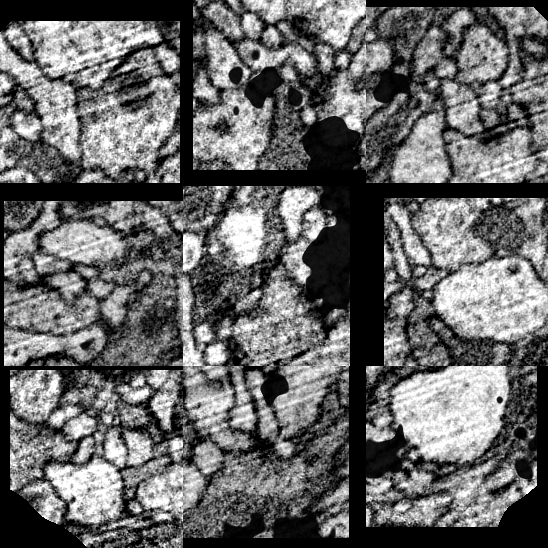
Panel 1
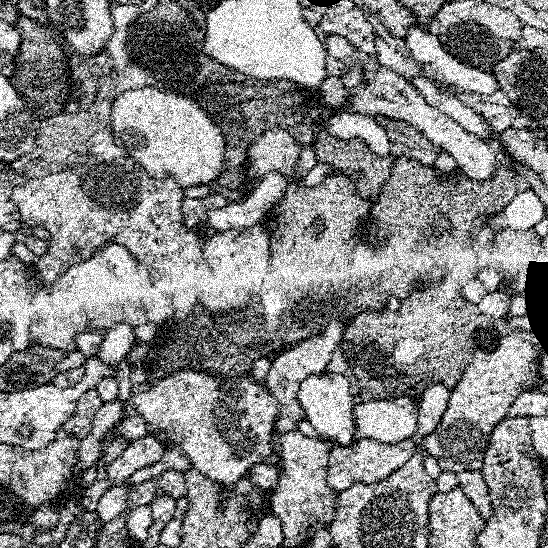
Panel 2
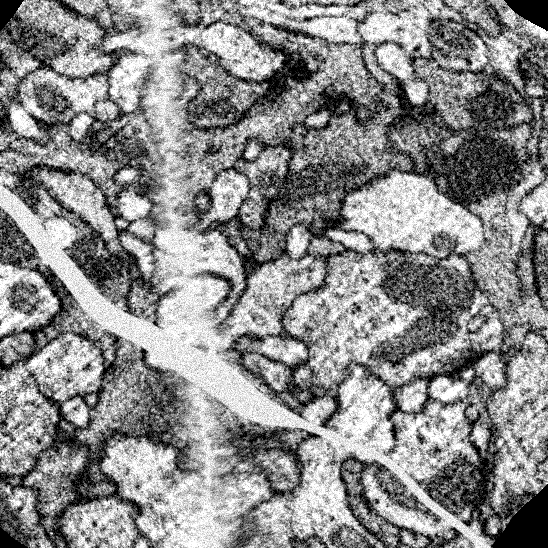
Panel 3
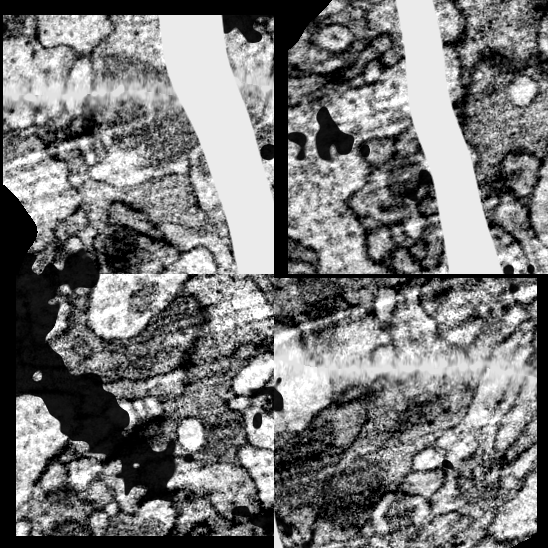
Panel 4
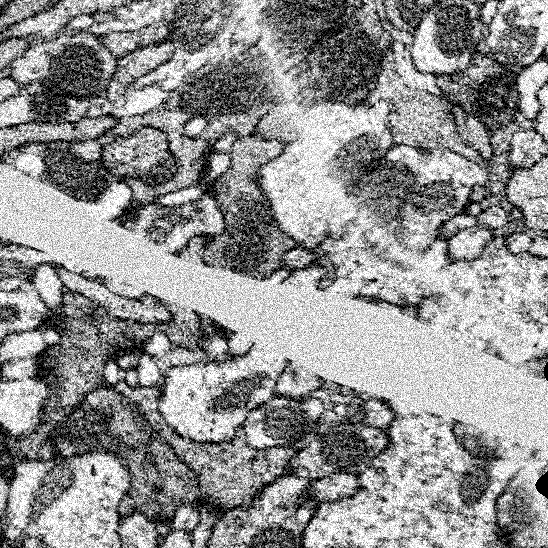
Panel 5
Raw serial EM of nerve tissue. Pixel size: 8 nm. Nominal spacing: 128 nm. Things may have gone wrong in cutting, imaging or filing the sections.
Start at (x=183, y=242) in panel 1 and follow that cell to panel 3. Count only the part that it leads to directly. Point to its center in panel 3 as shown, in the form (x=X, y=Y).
(x=277, y=377)

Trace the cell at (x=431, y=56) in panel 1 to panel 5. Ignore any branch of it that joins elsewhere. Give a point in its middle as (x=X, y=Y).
(x=379, y=415)

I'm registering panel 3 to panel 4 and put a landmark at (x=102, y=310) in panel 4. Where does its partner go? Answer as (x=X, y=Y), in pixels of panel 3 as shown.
(x=39, y=321)

